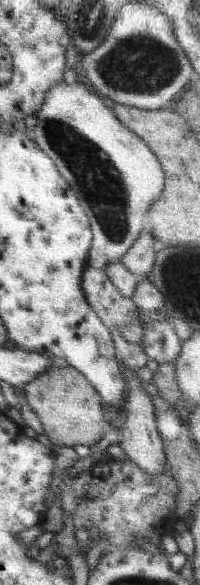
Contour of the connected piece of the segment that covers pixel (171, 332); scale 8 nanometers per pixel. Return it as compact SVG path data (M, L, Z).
M145 321L143 331L145 336L140 344L149 359L160 364L176 360L181 352L182 340L170 322Z

